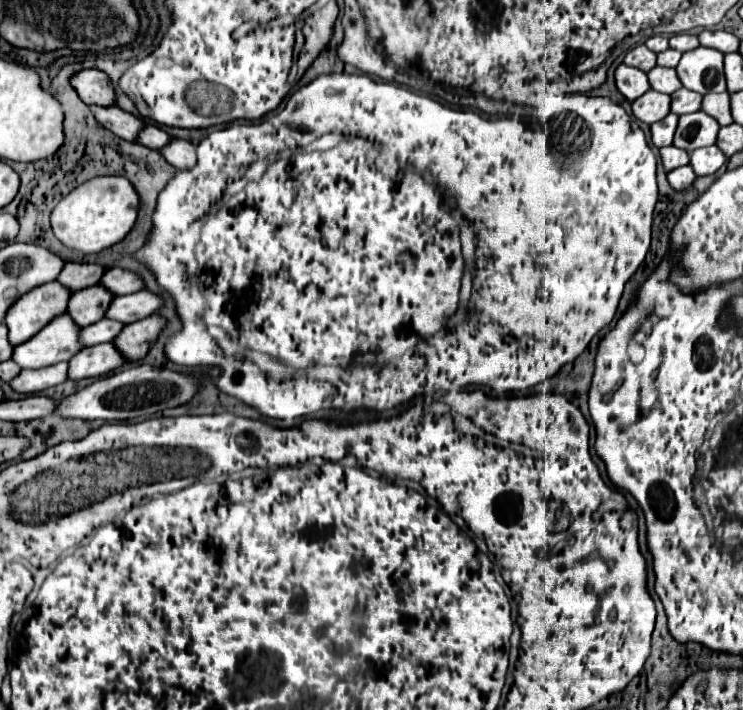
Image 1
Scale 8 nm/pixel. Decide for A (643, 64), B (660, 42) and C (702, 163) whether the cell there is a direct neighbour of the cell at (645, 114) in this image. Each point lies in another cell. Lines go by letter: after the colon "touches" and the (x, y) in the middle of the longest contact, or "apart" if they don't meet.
A: apart
B: apart
C: apart

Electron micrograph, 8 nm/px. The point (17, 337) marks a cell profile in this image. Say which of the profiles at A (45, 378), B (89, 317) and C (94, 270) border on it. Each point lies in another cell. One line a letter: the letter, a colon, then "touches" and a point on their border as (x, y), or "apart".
A: apart
B: touches (67, 302)
C: touches (64, 285)

